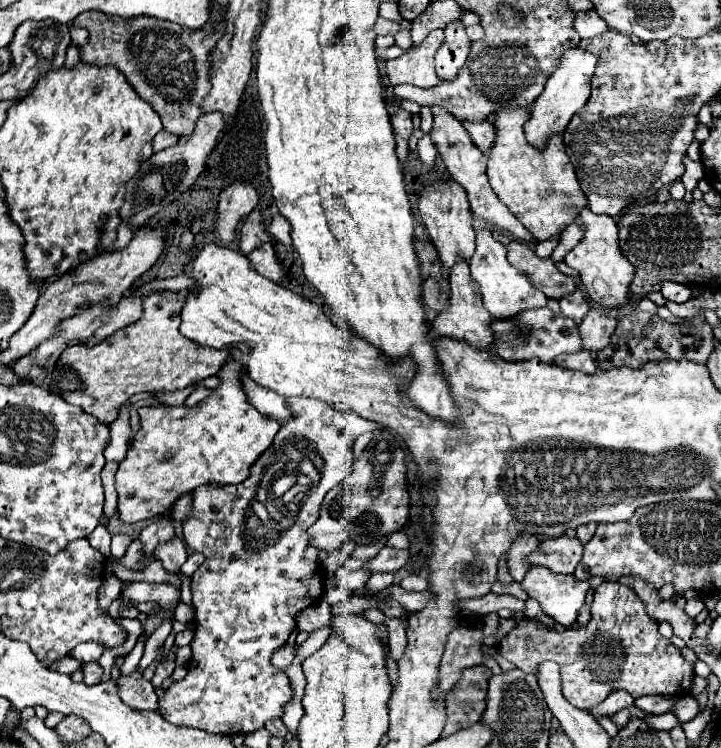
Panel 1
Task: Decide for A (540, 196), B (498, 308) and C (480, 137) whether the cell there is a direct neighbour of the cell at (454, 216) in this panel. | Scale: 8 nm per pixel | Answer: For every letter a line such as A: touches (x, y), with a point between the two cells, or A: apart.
A: apart
B: touches (474, 244)
C: apart

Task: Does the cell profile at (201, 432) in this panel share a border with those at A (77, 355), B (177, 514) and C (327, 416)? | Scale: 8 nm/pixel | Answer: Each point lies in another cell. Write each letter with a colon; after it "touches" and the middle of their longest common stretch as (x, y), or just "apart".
A: touches (222, 365)
B: touches (174, 501)
C: touches (262, 453)

